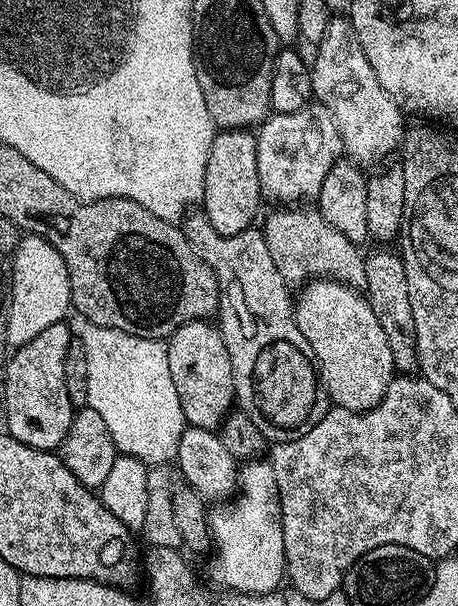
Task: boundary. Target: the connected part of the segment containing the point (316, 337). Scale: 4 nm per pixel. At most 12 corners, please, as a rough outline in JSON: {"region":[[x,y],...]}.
{"region":[[303,284],[295,321],[328,401],[376,408],[397,373],[358,288]]}

